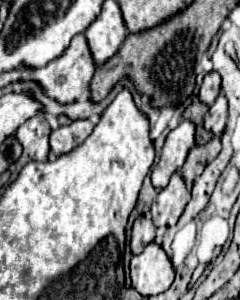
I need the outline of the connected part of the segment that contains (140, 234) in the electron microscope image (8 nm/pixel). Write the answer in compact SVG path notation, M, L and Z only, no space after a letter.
M140 215L136 221L134 221L134 227L132 227L132 237L130 237L130 247L132 247L132 253L138 255L144 251L144 247L154 241L154 223L152 223L152 217L150 215Z

